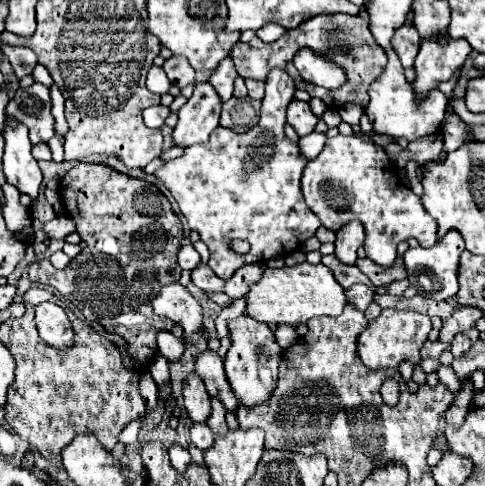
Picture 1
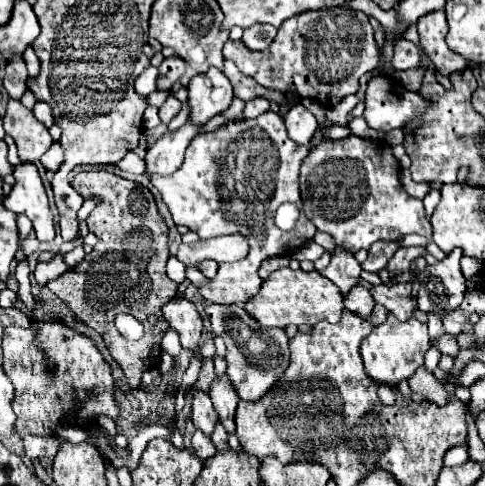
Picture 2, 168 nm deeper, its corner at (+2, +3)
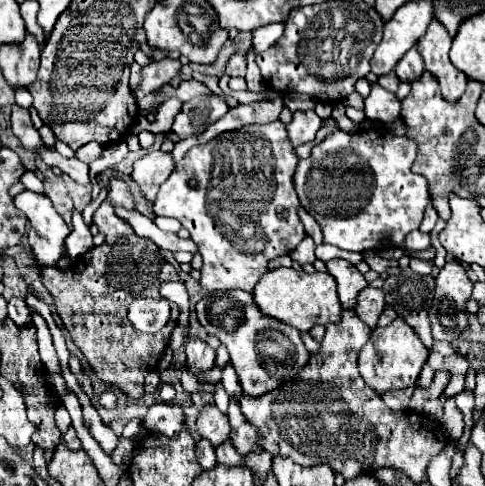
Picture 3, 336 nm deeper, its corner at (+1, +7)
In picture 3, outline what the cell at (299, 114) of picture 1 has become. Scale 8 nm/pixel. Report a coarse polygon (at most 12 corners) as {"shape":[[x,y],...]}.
{"shape":[[295,111],[287,123],[291,143],[313,141],[323,121],[315,111]]}

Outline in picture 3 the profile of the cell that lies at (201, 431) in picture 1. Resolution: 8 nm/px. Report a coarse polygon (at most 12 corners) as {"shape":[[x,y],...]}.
{"shape":[[207,439],[197,445],[197,459],[203,469],[217,465],[215,449]]}

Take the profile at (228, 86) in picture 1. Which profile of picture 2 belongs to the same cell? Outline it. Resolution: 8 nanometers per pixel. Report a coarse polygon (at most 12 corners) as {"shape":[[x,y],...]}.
{"shape":[[218,69],[188,85],[188,121],[208,123],[234,99]]}

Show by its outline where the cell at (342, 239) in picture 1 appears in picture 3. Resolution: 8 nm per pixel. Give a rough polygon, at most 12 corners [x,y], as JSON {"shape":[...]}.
{"shape":[[331,259],[327,273],[337,281],[341,305],[353,309],[367,287],[345,259]]}

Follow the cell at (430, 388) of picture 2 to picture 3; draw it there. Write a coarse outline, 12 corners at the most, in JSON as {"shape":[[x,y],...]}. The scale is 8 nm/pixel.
{"shape":[[445,399],[441,425],[453,441],[463,435],[463,413]]}

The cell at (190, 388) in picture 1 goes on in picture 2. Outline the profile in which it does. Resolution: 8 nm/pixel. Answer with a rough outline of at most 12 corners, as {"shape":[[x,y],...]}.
{"shape":[[196,391],[192,421],[204,435],[212,435],[218,413],[210,395]]}

